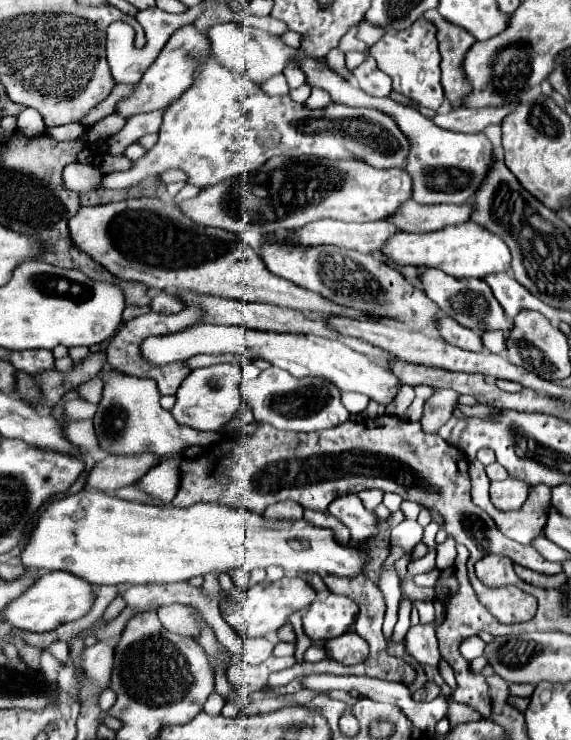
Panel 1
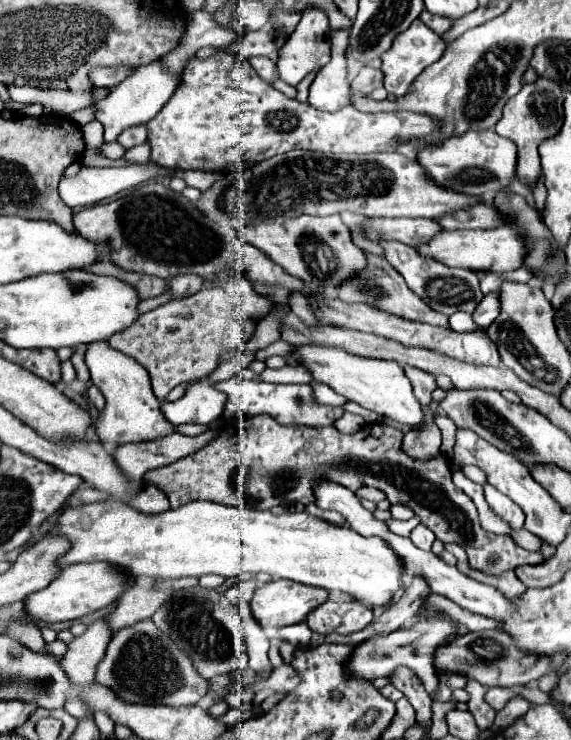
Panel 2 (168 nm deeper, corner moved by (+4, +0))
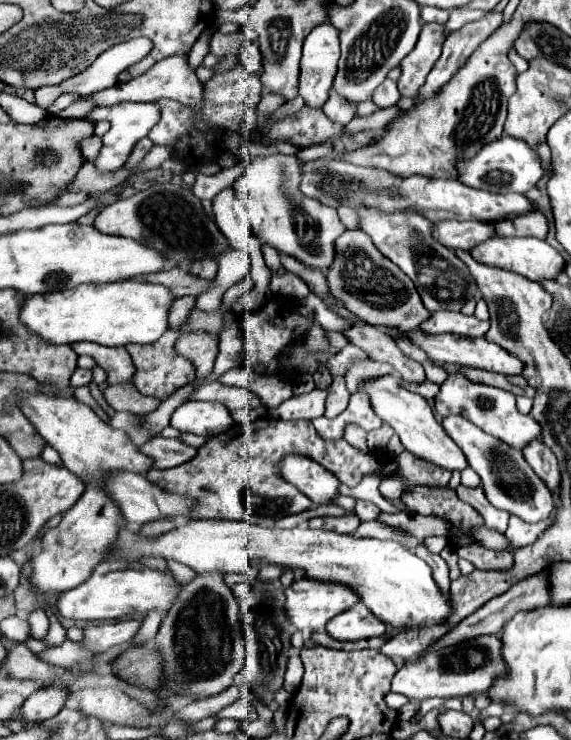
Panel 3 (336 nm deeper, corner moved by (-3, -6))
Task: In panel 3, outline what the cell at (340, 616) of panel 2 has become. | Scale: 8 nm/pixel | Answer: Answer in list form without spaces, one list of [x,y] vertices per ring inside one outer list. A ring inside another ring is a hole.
[[[361,603],[353,605],[353,609],[333,617],[333,621],[329,621],[329,625],[327,625],[327,633],[339,641],[359,641],[359,639],[379,637],[385,631],[387,631],[387,625],[381,619],[377,619]]]

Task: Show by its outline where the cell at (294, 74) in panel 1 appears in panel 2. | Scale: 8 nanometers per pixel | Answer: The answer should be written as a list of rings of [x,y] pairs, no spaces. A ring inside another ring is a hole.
[[[308,5],[302,11],[302,19],[300,19],[296,31],[286,39],[282,49],[278,49],[276,67],[278,67],[280,79],[286,81],[288,85],[298,85],[310,71],[322,69],[330,61],[330,37],[328,35],[330,35],[328,15],[322,9]]]

